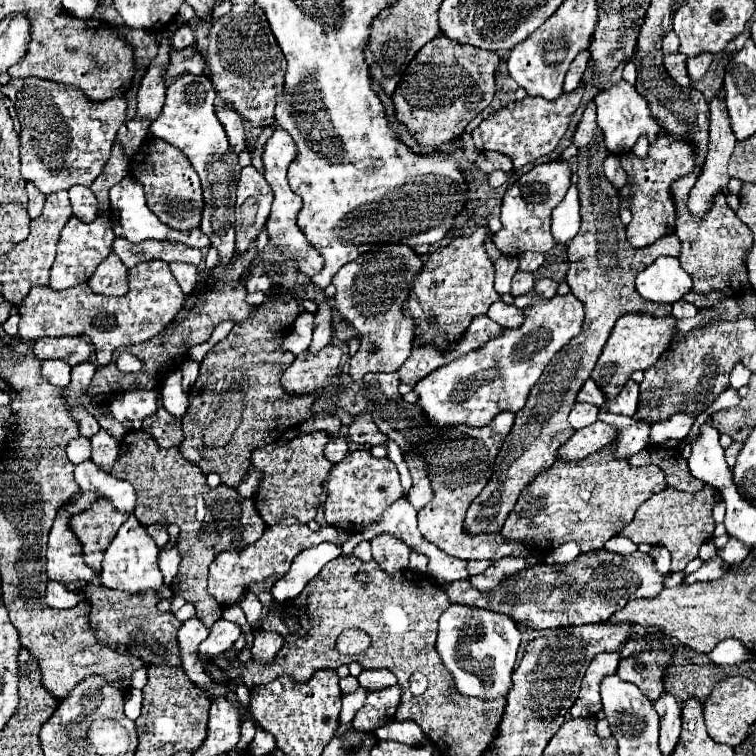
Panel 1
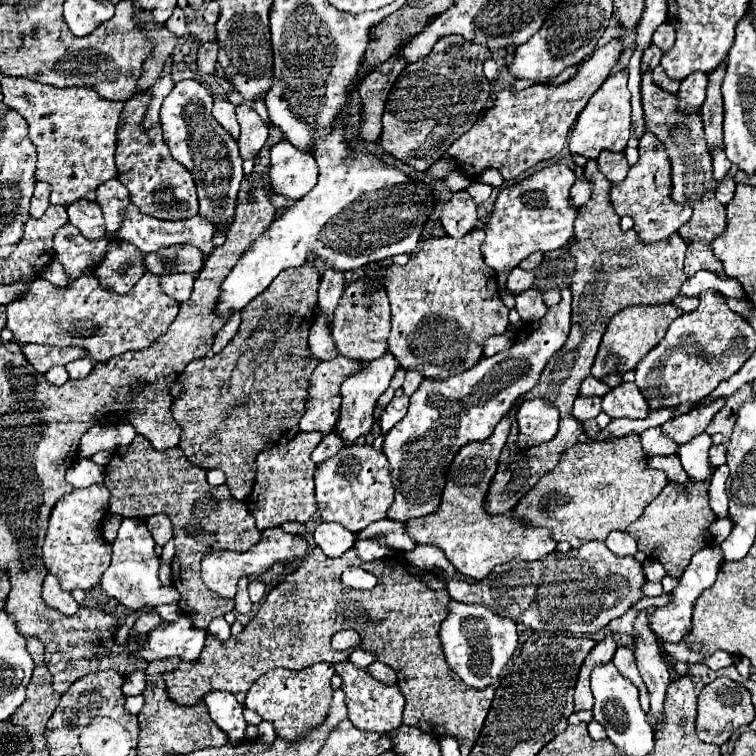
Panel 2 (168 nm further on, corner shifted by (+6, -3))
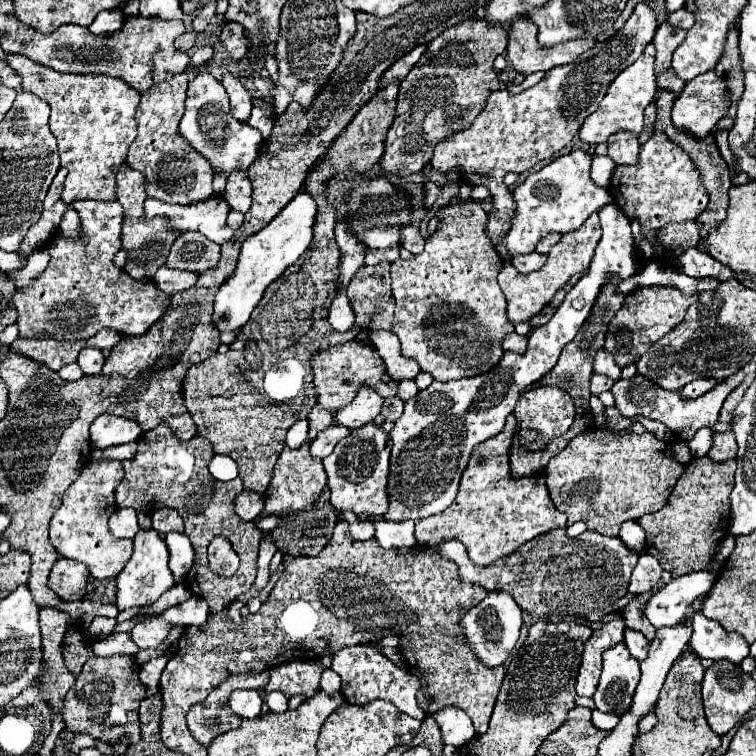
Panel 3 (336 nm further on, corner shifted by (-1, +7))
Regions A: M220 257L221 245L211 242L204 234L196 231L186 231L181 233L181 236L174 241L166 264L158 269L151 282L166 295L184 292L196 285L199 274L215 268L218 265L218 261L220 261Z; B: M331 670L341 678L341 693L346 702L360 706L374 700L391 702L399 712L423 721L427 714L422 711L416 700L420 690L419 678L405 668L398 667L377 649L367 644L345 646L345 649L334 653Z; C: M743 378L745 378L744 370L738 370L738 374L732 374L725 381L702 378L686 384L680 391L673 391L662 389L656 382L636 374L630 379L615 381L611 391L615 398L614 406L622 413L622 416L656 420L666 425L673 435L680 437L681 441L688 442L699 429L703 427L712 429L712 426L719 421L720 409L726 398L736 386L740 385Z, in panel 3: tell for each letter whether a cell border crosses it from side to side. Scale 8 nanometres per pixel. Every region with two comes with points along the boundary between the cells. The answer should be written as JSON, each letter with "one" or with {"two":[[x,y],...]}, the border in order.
{"A":{"two":[[164,265],[194,271],[198,275]]},"B":"one","C":{"two":[[719,381],[712,389],[697,397],[683,397],[679,391]]}}

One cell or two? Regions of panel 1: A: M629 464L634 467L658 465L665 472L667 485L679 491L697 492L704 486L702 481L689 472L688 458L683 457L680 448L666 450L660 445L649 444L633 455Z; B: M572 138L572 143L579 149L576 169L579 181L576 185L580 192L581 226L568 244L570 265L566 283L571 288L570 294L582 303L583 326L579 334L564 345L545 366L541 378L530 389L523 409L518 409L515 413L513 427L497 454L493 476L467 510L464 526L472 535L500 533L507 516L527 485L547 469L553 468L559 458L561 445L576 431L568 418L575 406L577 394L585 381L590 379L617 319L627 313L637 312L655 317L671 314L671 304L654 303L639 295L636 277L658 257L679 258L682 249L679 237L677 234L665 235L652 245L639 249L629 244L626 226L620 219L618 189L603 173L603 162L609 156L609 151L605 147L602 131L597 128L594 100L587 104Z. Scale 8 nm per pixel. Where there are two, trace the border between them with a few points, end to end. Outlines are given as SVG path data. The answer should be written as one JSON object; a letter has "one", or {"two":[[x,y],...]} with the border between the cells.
{"A":"one","B":"one"}

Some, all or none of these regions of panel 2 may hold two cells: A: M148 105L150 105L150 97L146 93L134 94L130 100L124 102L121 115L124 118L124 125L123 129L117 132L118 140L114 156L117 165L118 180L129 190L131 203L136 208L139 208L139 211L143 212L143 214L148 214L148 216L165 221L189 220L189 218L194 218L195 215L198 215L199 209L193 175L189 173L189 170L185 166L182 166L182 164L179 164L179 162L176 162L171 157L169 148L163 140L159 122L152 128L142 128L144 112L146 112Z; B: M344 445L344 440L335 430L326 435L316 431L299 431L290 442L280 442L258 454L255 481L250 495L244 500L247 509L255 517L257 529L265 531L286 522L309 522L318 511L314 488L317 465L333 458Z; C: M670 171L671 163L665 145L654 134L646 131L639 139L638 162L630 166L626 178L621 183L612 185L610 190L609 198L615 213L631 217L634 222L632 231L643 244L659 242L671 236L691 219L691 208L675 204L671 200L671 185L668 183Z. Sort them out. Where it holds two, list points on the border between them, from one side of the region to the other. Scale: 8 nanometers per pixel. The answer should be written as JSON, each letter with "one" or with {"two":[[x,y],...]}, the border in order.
{"A":"one","B":{"two":[[324,435],[310,453],[310,457],[318,464]]},"C":"one"}

